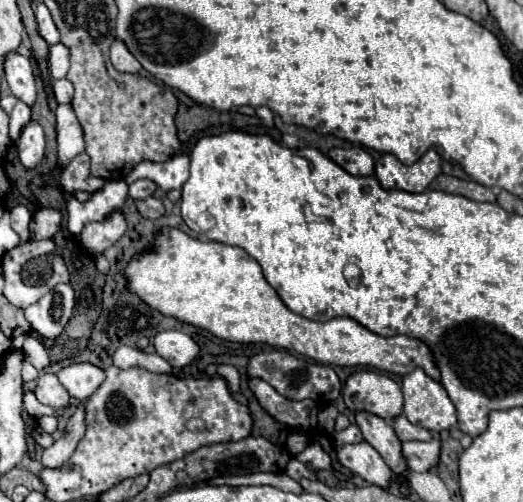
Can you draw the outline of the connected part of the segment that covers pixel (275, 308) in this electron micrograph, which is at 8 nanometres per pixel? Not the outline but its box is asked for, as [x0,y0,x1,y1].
[125,229,439,381]

